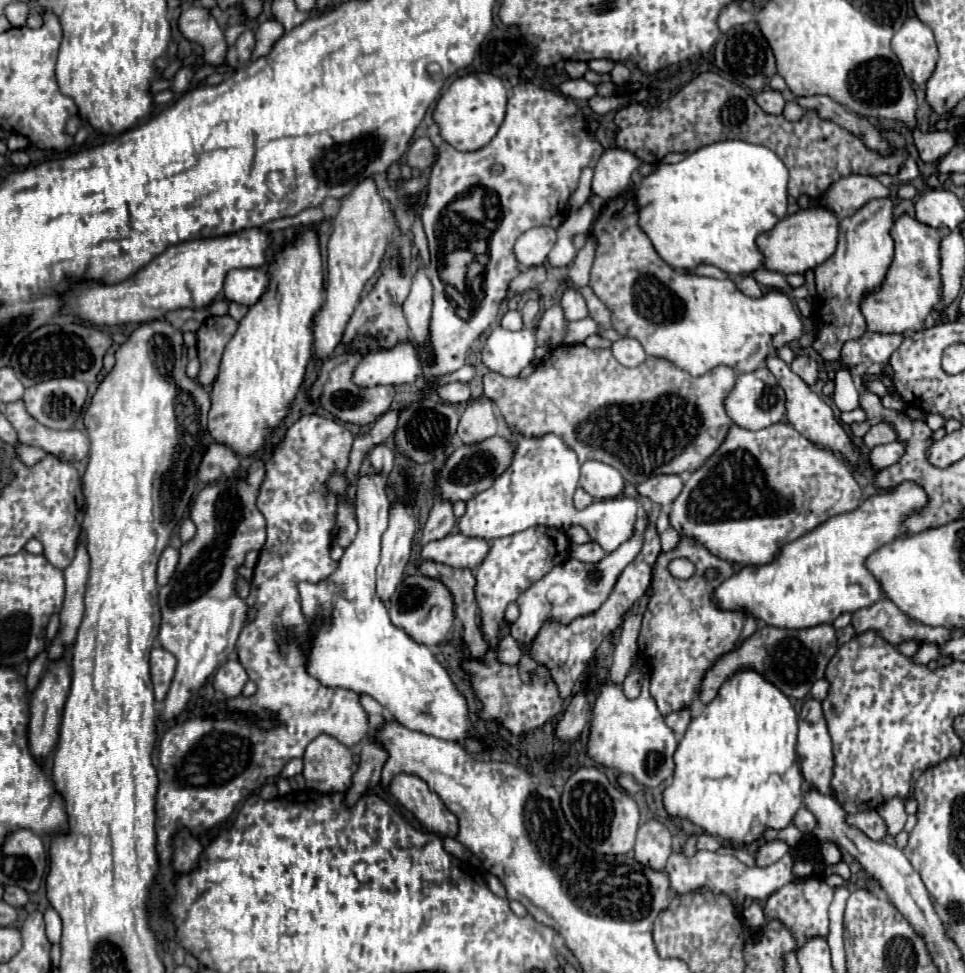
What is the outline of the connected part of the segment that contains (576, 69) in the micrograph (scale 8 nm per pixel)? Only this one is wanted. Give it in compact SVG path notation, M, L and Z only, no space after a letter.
M565 62L565 72L569 74L569 78L577 80L577 78L583 78L583 74L587 72L587 62Z

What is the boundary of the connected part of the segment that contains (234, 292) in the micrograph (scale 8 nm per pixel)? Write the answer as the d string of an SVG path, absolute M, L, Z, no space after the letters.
M247 268L247 270L235 270L227 274L223 294L229 302L253 306L259 302L259 298L269 292L271 278L265 268Z

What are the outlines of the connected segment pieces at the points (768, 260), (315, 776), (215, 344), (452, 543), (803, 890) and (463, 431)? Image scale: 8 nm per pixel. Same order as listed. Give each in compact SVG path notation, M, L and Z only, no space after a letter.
M821 206L785 216L773 230L757 236L757 248L763 254L763 266L779 274L803 274L823 264L835 252L837 222L839 218Z
M319 734L305 750L303 776L317 792L345 792L353 784L353 754L329 734Z
M211 316L199 328L197 340L199 340L199 360L201 360L201 372L199 372L201 384L211 384L217 378L219 360L229 338L233 338L233 330L237 330L237 322L231 316L221 316L221 318Z
M451 534L443 540L423 546L421 556L433 562L447 564L451 568L475 570L489 554L489 542L483 538L467 538L465 534Z
M805 878L805 880L795 880L783 888L779 888L777 892L773 892L765 904L765 912L769 918L777 918L783 924L787 924L787 928L791 928L791 932L795 932L797 938L797 946L803 944L807 938L819 934L819 936L827 936L829 932L829 918L827 918L827 908L831 904L833 898L833 888L821 880L821 878Z
M489 398L471 402L461 414L457 436L463 444L479 444L497 434L497 414L495 404Z

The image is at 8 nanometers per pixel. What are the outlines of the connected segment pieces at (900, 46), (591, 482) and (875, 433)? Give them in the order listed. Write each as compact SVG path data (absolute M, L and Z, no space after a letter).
M909 18L891 40L901 68L909 80L923 86L937 64L937 46L933 32L917 18Z
M589 460L581 464L579 486L597 500L615 498L623 490L623 476L609 464L603 464L599 460Z
M875 424L863 438L863 444L873 448L873 446L879 446L879 444L889 444L893 442L897 436L895 436L895 430L889 426L889 424Z

